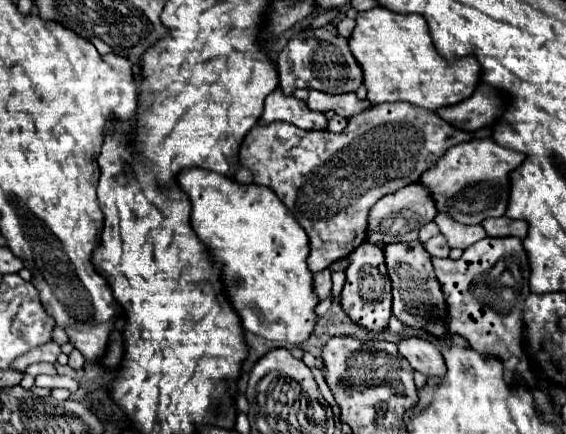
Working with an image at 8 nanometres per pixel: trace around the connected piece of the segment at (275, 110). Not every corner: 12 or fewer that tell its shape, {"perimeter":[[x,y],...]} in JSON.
{"perimeter":[[277,88],[265,100],[259,124],[285,120],[307,130],[327,130],[323,112]]}

